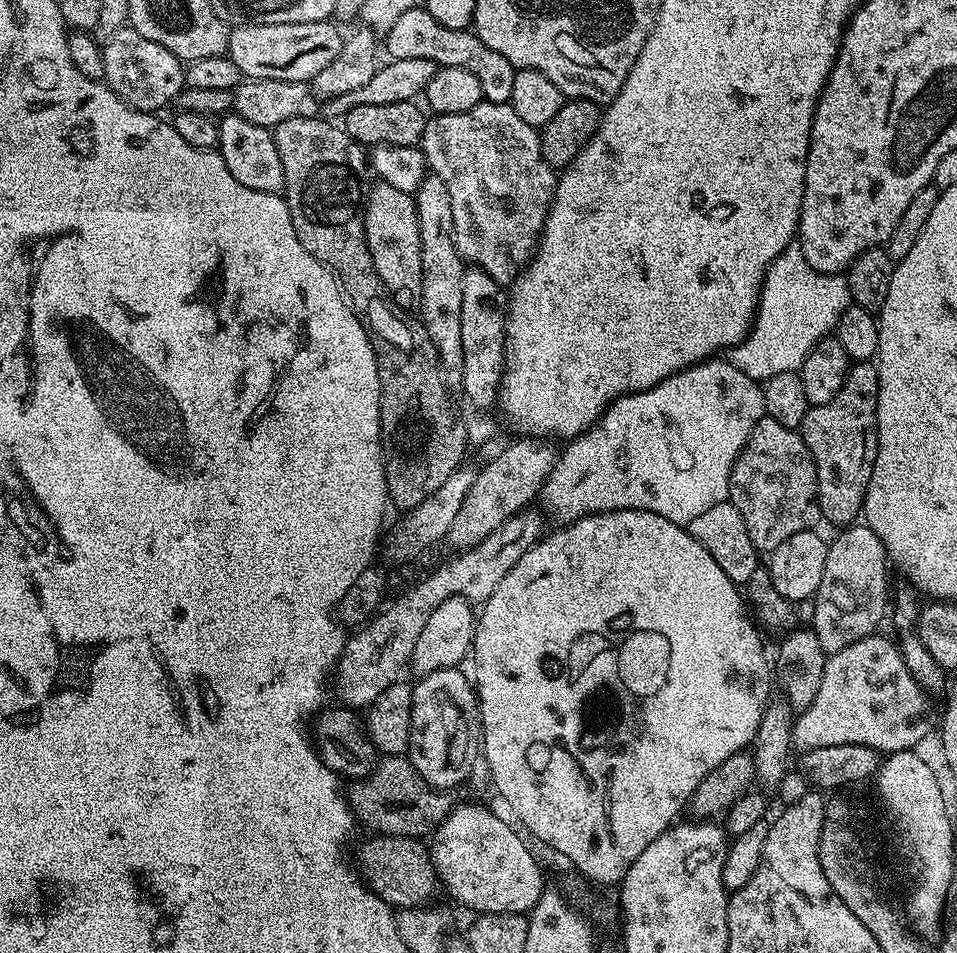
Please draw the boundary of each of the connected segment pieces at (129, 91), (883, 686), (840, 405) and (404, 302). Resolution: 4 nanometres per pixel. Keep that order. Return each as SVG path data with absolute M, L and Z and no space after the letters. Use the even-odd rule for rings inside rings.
M125 26L103 45L104 79L103 83L112 89L118 98L125 100L131 108L139 112L159 113L159 108L171 105L176 97L184 91L185 65L177 56L170 54L166 46L142 38L132 27Z
M873 634L862 638L827 657L818 694L808 708L803 709L795 717L792 725L792 742L801 753L822 746L846 746L847 744L870 746L881 754L906 752L915 749L917 747L915 744L922 743L931 728L933 731L934 720L932 724L929 697L914 680L910 670L906 670L899 647L880 635Z
M853 363L842 390L838 390L830 402L811 405L798 429L814 458L816 501L821 517L832 524L840 524L836 526L851 525L861 515L864 506L864 491L876 457L879 385L875 363Z
M377 183L375 187L367 193L364 205L366 246L370 250L374 270L378 270L378 278L382 278L384 289L398 307L419 309L422 298L422 238L418 234L418 210L413 193L394 190L394 186L389 184Z

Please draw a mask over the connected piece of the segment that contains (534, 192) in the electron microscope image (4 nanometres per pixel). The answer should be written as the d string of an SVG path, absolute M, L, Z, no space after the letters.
M481 102L473 109L466 110L465 113L429 115L418 147L424 154L424 160L429 166L431 175L442 178L442 182L446 182L446 190L450 190L450 210L454 210L454 242L460 259L464 261L465 265L480 268L486 274L490 274L490 278L494 278L494 282L498 282L502 286L511 285L512 281L527 268L528 261L532 259L538 247L538 241L544 230L544 219L548 216L548 207L552 205L552 195L556 192L558 176L542 158L539 131L526 126L526 122L522 122L522 118L518 118L518 114L514 114L511 103L490 104Z

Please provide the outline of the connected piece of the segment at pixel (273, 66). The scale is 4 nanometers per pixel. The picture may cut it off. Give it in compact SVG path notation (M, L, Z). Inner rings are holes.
M328 20L289 24L237 24L228 34L229 56L241 77L249 80L274 78L282 82L311 82L334 58L338 58L342 32Z

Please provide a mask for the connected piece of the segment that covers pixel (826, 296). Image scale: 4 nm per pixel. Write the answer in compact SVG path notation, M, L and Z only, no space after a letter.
M789 246L770 262L760 287L760 305L752 329L739 344L727 349L726 359L751 380L763 382L774 374L800 369L806 354L835 329L846 307L846 280L835 272L819 272L806 262L798 246Z

